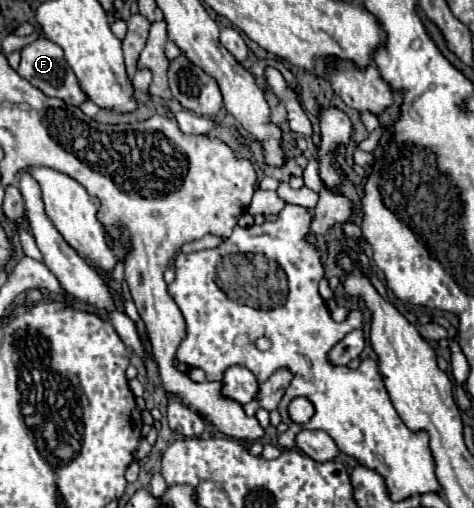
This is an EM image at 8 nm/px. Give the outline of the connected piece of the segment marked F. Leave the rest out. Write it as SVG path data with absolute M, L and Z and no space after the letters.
M38 38L36 42L22 48L22 60L20 60L20 66L18 66L18 74L22 78L26 78L32 86L40 88L46 96L62 98L70 106L80 106L86 100L86 94L80 90L72 68L64 60L64 50L58 44L50 42L48 38Z

